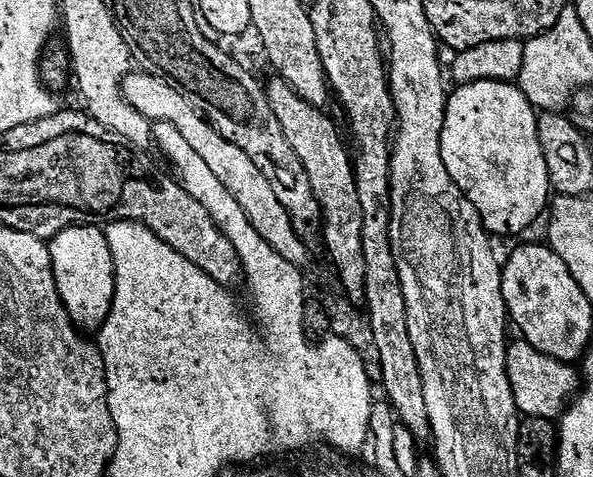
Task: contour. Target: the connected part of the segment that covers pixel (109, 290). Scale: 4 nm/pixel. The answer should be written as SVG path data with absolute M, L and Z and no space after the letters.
M74 225L50 238L49 248L53 259L53 271L57 279L57 291L80 331L98 331L109 319L109 311L115 298L115 268L113 251L109 251L107 234L93 225Z

